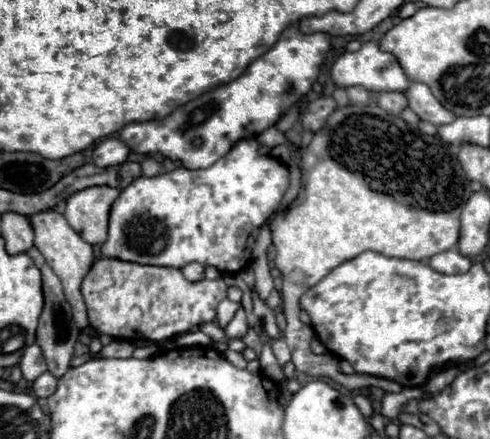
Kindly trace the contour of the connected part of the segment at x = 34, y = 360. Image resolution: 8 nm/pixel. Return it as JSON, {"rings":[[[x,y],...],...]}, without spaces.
{"rings":[[[37,344],[27,346],[27,350],[23,352],[23,358],[21,358],[19,366],[21,366],[23,378],[25,378],[25,380],[29,380],[29,382],[33,382],[39,374],[47,372],[47,362],[45,362],[43,352],[39,350],[39,346],[37,346]]]}

